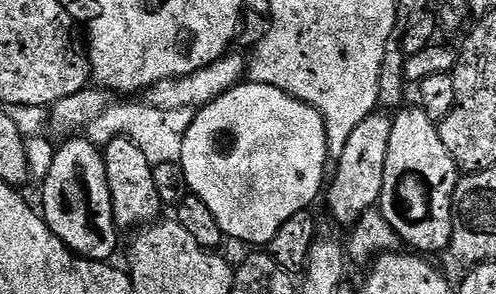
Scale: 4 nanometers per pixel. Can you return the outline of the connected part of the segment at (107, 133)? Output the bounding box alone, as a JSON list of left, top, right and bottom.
[85,102,195,166]

